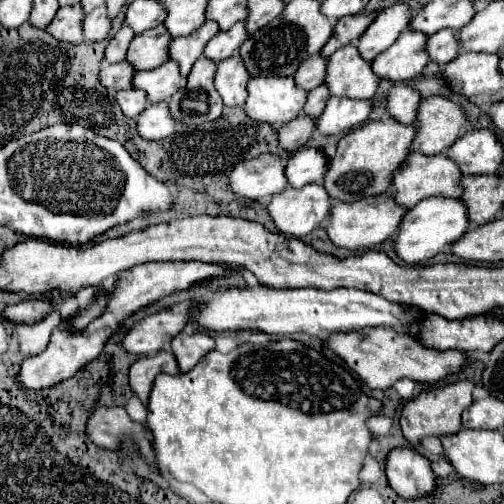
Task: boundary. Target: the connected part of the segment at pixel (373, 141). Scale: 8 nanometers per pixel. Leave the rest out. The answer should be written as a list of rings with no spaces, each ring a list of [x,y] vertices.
[[[379,120],[379,122],[369,122],[361,128],[355,128],[347,132],[339,144],[337,144],[337,154],[333,160],[329,160],[327,174],[325,174],[325,190],[329,198],[341,200],[341,202],[357,202],[367,196],[379,196],[389,190],[389,174],[401,166],[401,162],[409,154],[409,142],[413,140],[415,128],[413,126],[403,126],[399,122],[389,120]]]

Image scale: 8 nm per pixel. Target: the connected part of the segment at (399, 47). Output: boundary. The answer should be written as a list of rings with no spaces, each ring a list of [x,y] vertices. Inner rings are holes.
[[[413,30],[401,32],[401,36],[381,54],[371,60],[373,74],[391,82],[405,82],[421,74],[425,58],[425,34],[413,34]]]

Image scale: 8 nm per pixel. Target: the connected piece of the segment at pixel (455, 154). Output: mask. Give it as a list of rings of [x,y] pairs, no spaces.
[[[471,130],[445,152],[463,176],[497,174],[503,162],[503,146],[493,130]]]

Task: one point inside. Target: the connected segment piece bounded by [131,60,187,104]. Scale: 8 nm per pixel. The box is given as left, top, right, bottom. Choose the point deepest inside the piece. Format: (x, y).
(160, 84)

